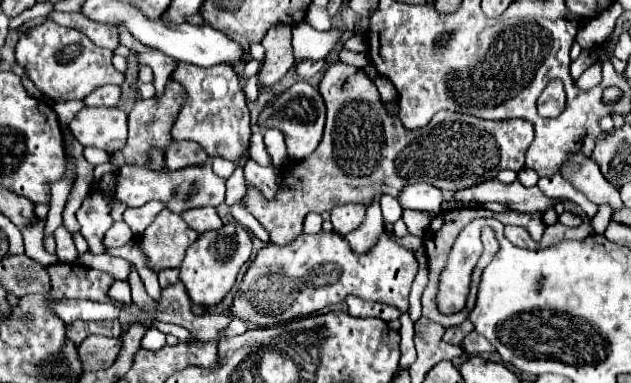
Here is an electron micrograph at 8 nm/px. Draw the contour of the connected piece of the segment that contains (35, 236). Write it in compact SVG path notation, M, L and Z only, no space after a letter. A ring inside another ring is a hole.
M39 218L34 222L34 226L22 230L22 236L24 236L24 253L44 267L48 267L58 262L56 255L51 255L46 252L43 245L44 238L44 225L45 221L43 218Z

